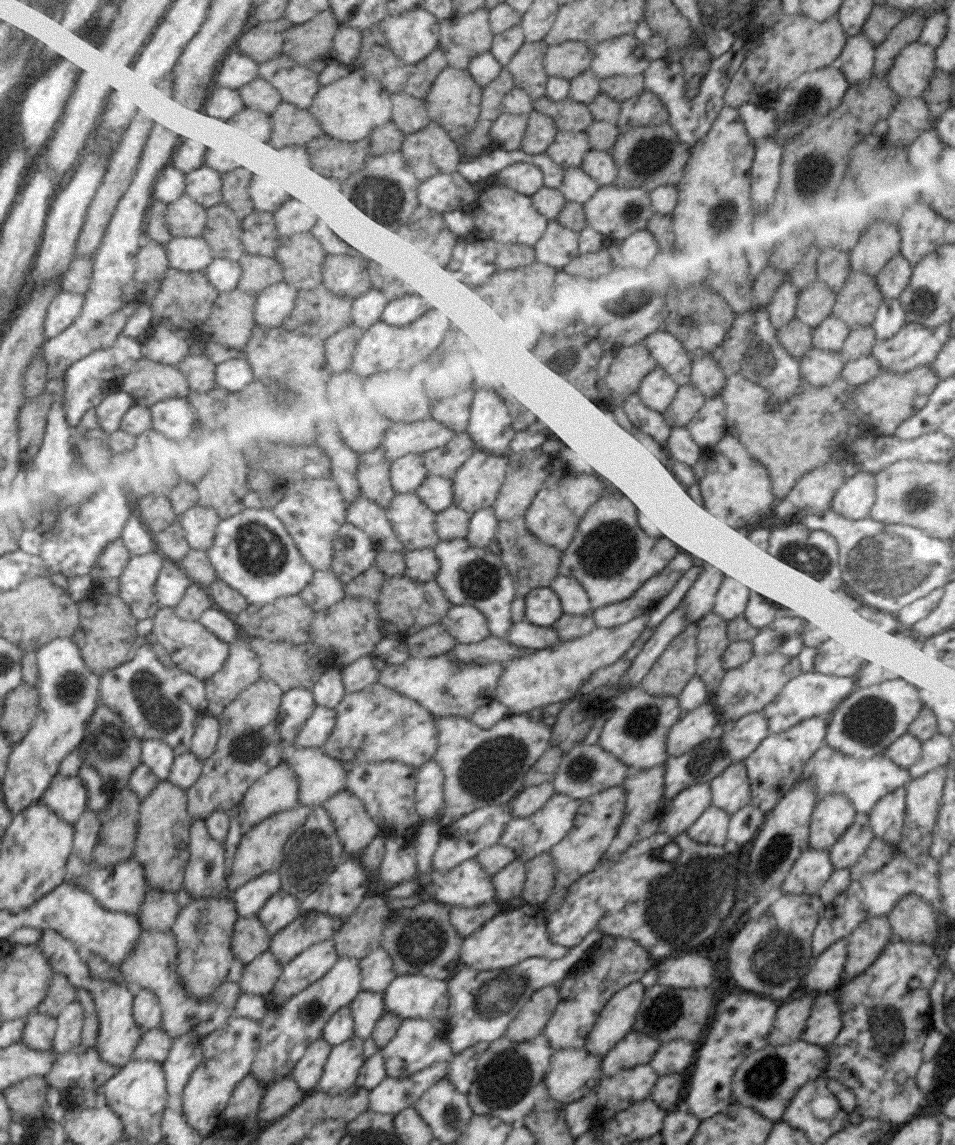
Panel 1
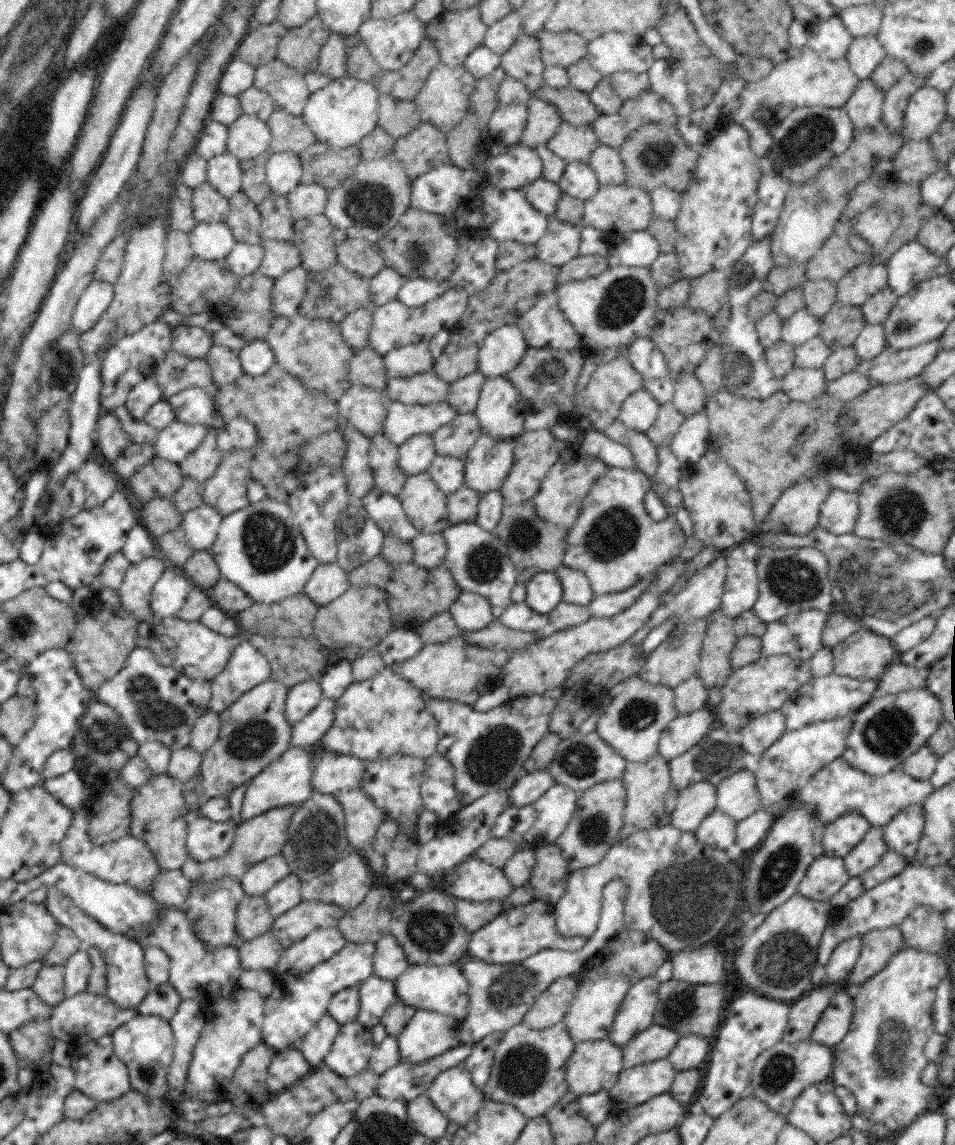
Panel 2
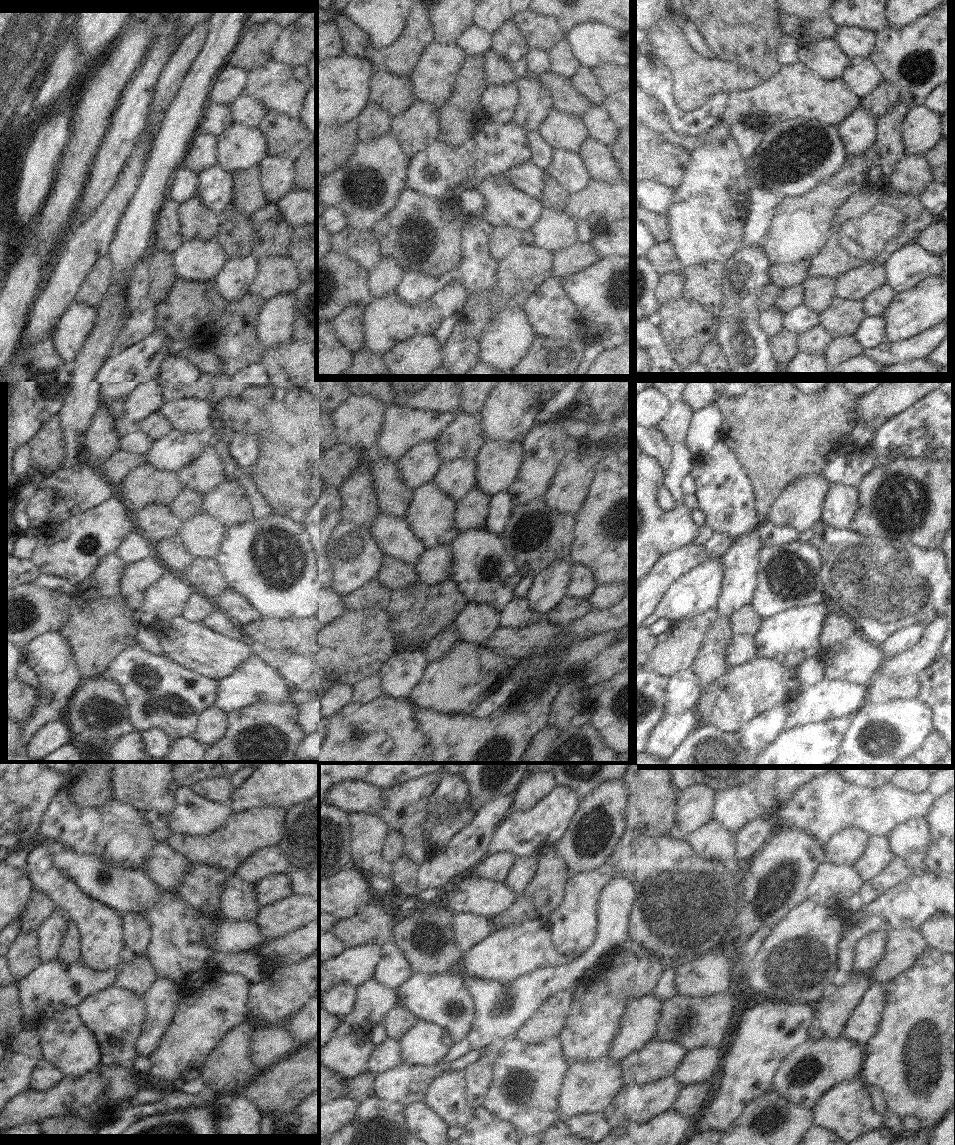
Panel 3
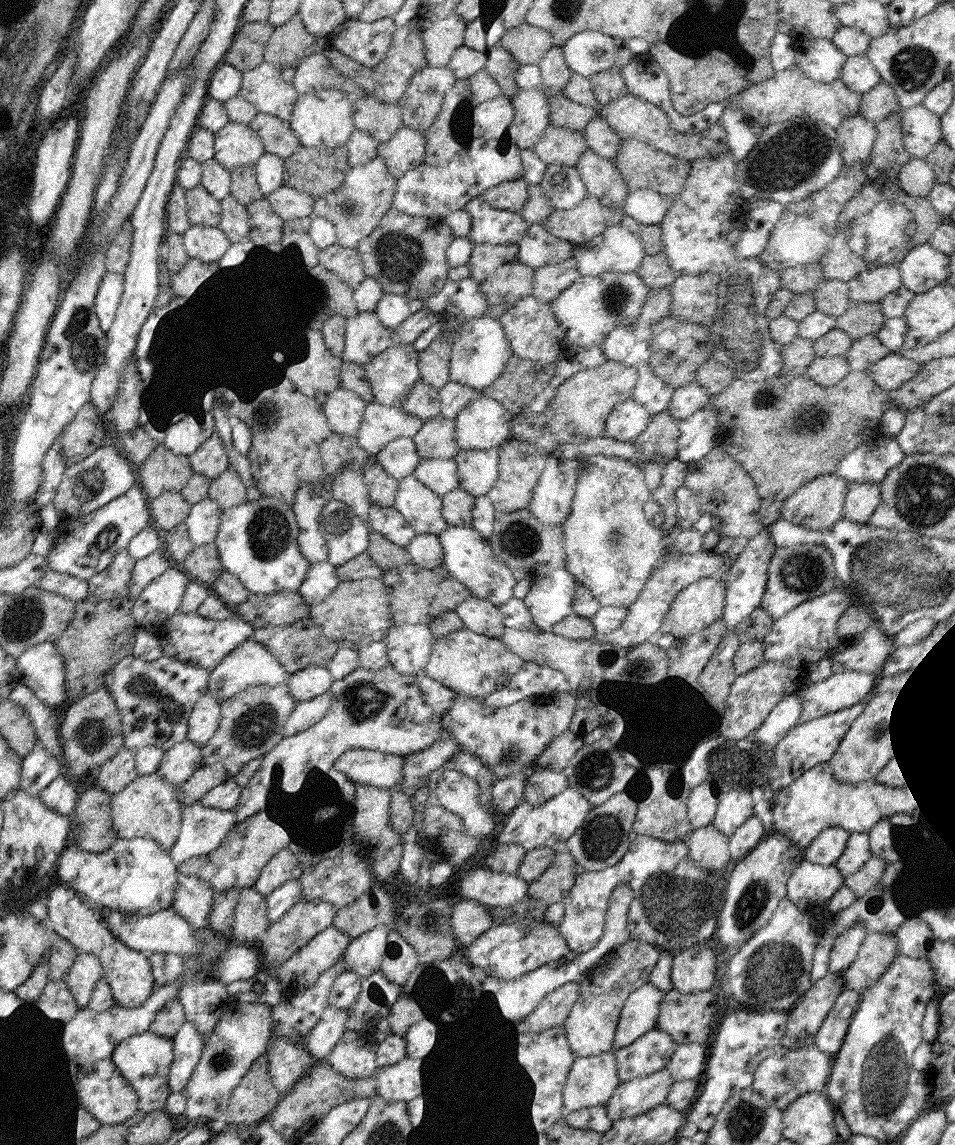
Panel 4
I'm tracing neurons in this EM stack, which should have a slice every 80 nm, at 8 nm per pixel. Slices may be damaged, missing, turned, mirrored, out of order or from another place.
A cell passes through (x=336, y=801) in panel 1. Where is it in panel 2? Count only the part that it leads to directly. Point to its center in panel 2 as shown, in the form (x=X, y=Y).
(x=362, y=818)

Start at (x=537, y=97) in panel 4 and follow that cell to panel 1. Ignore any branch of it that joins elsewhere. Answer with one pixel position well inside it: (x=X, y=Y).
(x=541, y=133)

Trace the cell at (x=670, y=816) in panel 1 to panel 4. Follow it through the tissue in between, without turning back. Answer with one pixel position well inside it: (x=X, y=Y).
(x=702, y=804)

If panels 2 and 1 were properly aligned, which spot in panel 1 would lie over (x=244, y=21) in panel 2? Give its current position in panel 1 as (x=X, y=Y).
(x=244, y=17)

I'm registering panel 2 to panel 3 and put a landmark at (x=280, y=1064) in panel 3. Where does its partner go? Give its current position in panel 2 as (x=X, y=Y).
(x=293, y=1085)

